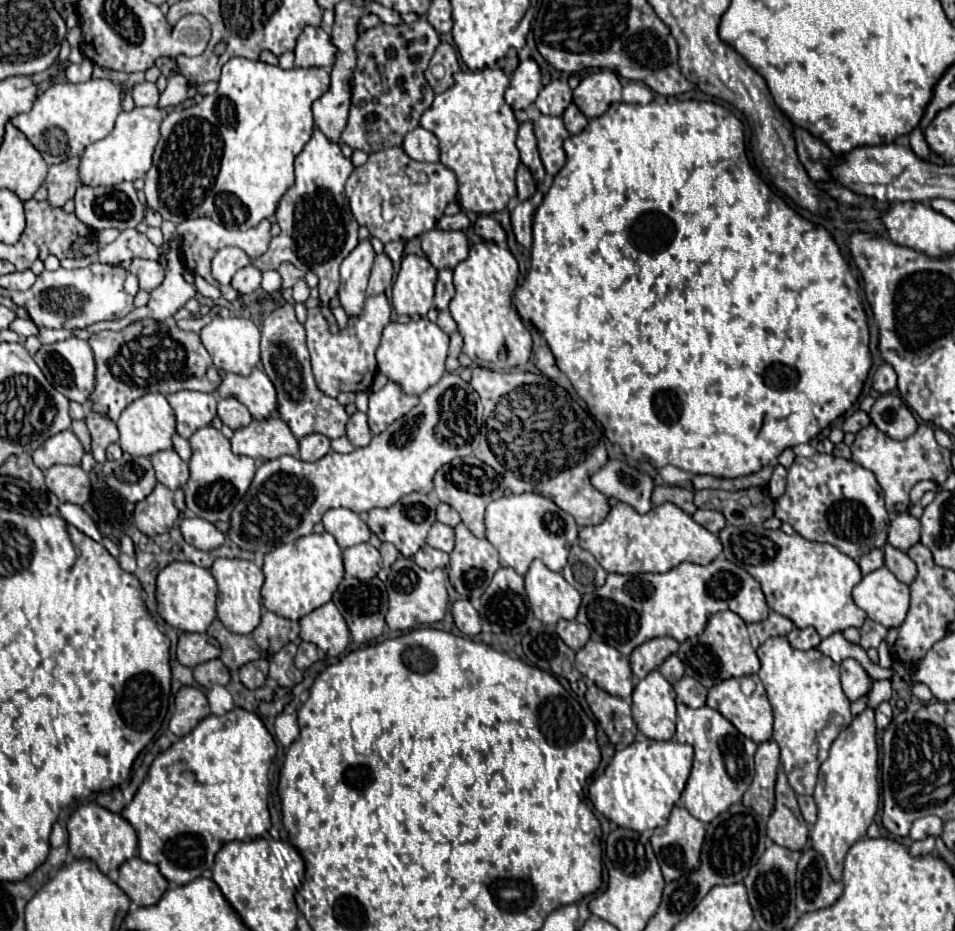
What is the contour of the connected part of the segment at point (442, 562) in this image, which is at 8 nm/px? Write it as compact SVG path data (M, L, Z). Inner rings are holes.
M424 544L416 556L414 556L416 564L424 570L434 570L434 568L446 568L448 566L448 554L442 552L442 550L436 550L428 544Z

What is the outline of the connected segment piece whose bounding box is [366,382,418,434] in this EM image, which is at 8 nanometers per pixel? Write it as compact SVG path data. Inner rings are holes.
M388 382L382 390L370 392L368 396L368 426L372 434L384 432L394 420L404 416L410 408L418 404L418 396L406 396L398 384Z

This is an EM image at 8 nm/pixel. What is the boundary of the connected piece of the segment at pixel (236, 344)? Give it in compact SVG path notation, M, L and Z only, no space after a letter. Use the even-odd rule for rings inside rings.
M216 316L202 328L200 338L218 370L248 376L250 370L260 362L260 330L250 318Z

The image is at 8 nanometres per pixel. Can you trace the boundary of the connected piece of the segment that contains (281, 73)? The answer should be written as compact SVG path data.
M230 58L224 68L222 68L222 76L218 82L218 90L210 96L204 96L204 100L200 104L194 104L190 108L184 110L172 110L162 126L160 126L160 142L154 150L154 164L146 174L146 186L144 186L144 194L146 194L146 202L152 210L156 210L162 216L210 216L214 222L224 224L226 228L238 228L238 230L246 230L256 226L260 220L270 218L276 212L278 200L282 198L282 194L294 184L294 158L302 152L302 148L306 146L306 142L310 140L314 122L312 122L312 102L316 98L320 98L330 86L330 74L324 68L290 68L290 70L282 70L280 66L272 66L266 64L262 60L248 60L248 58Z

